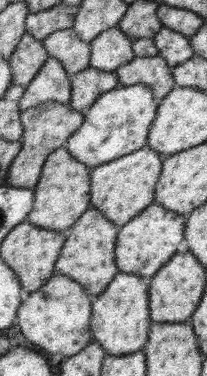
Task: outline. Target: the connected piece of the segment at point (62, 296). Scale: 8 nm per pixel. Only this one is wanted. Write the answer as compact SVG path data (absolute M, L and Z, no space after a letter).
M56 274L37 291L25 294L25 299L18 307L16 320L27 341L40 347L42 352L51 355L61 353L66 359L94 342L90 330L92 299L74 279Z

